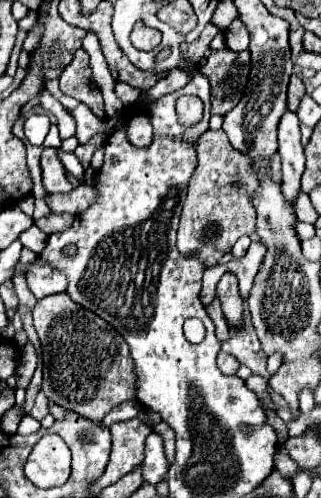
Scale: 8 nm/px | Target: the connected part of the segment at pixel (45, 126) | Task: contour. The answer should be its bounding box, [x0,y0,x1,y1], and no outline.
[25,115,49,145]

